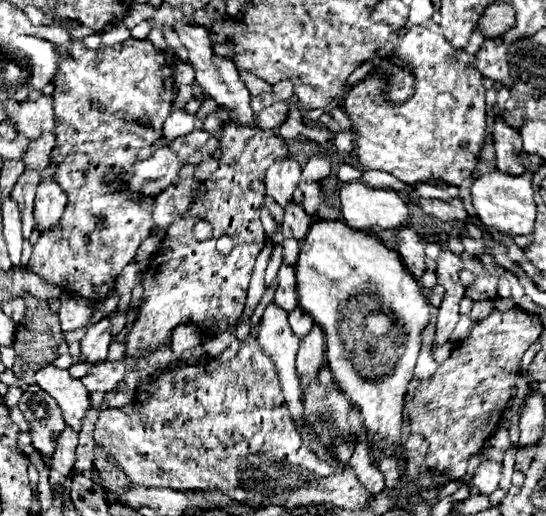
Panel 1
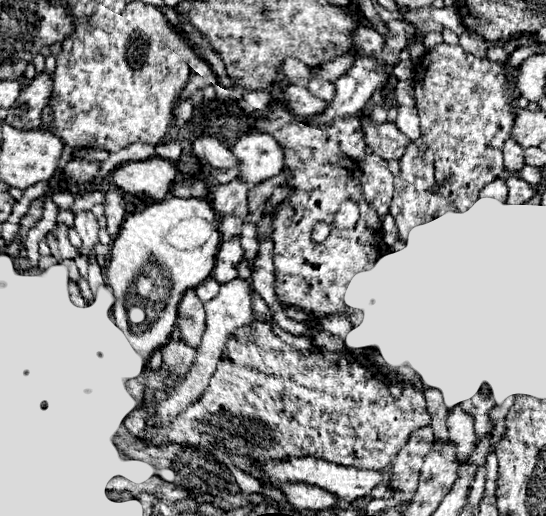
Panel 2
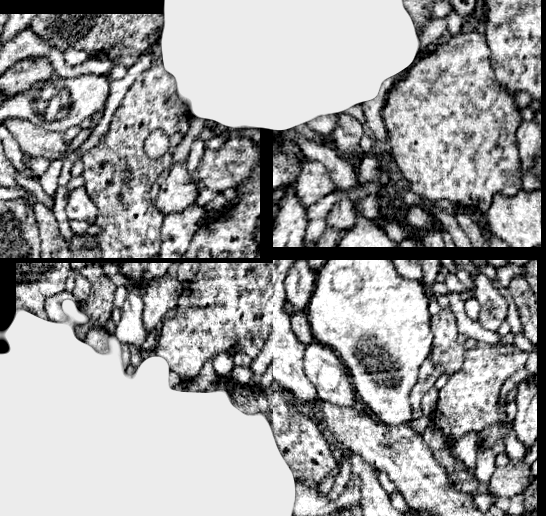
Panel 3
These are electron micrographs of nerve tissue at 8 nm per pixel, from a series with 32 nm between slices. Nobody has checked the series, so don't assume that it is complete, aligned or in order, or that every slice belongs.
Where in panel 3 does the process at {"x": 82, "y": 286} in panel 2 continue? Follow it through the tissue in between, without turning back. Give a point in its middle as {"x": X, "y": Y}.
{"x": 450, "y": 356}

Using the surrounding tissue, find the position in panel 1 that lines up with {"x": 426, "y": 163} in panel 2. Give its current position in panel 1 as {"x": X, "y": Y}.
{"x": 146, "y": 162}

